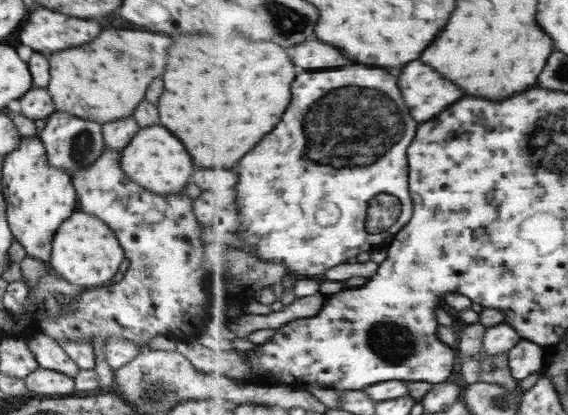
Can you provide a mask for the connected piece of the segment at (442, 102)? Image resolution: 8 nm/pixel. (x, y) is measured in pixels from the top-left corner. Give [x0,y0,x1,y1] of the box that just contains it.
[399,60,463,122]

